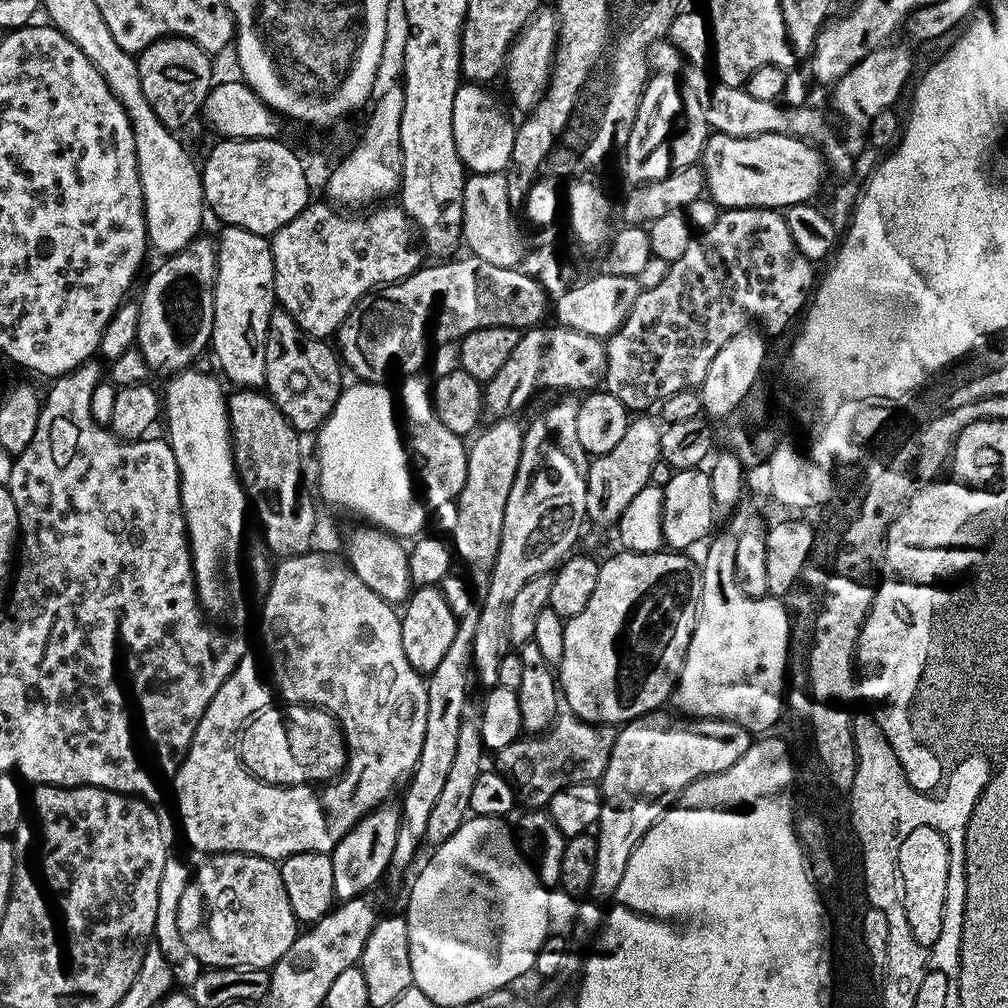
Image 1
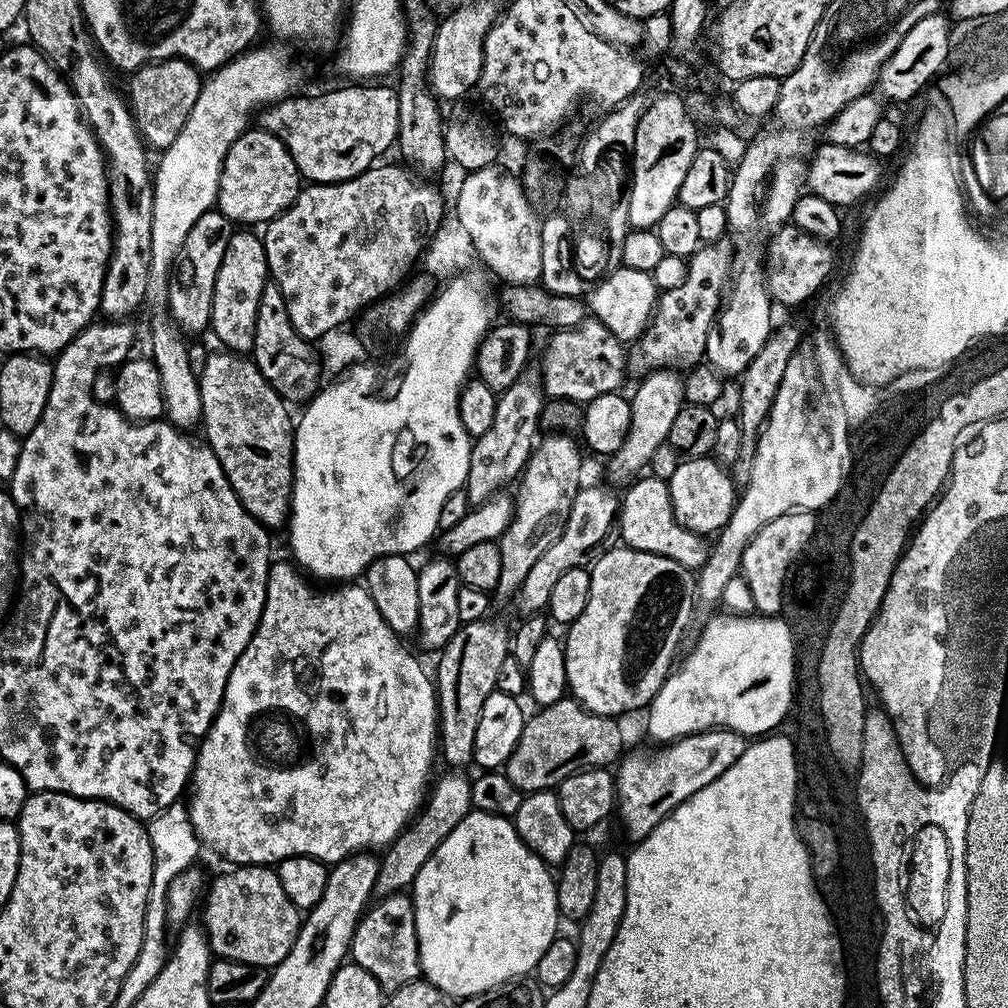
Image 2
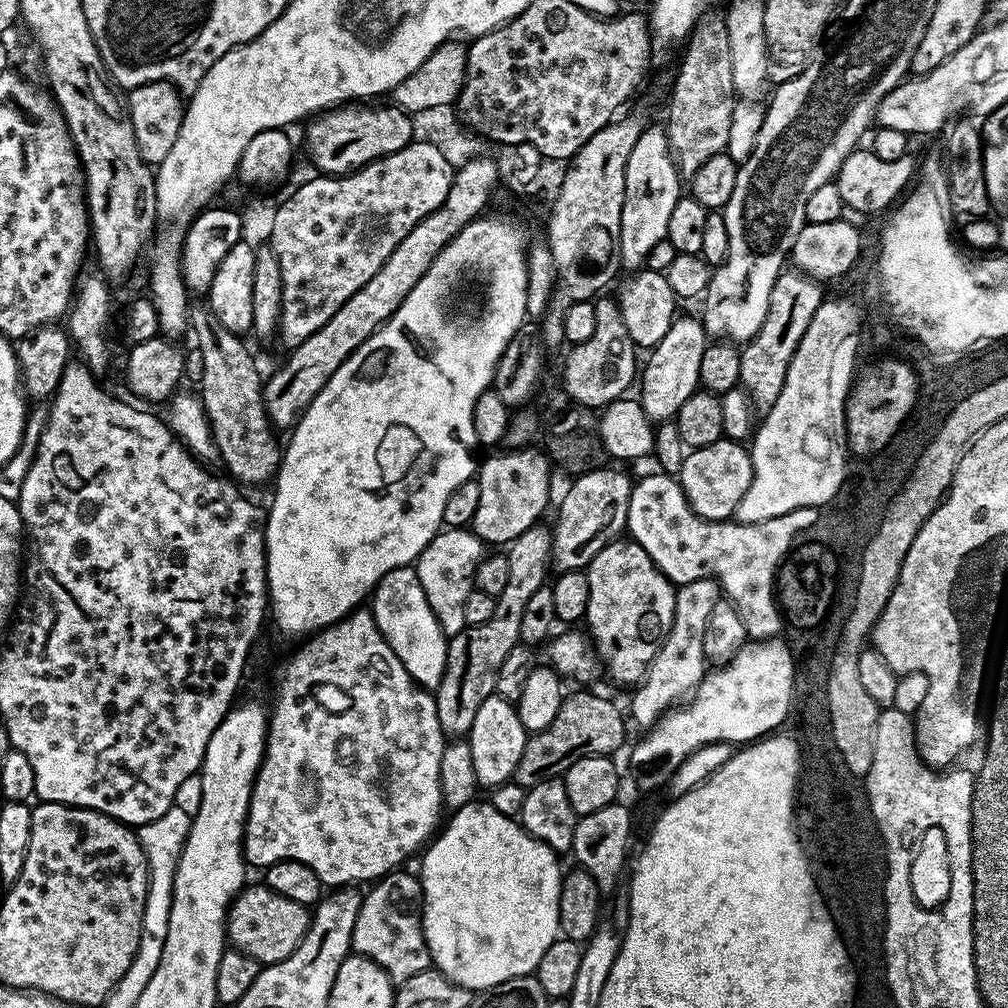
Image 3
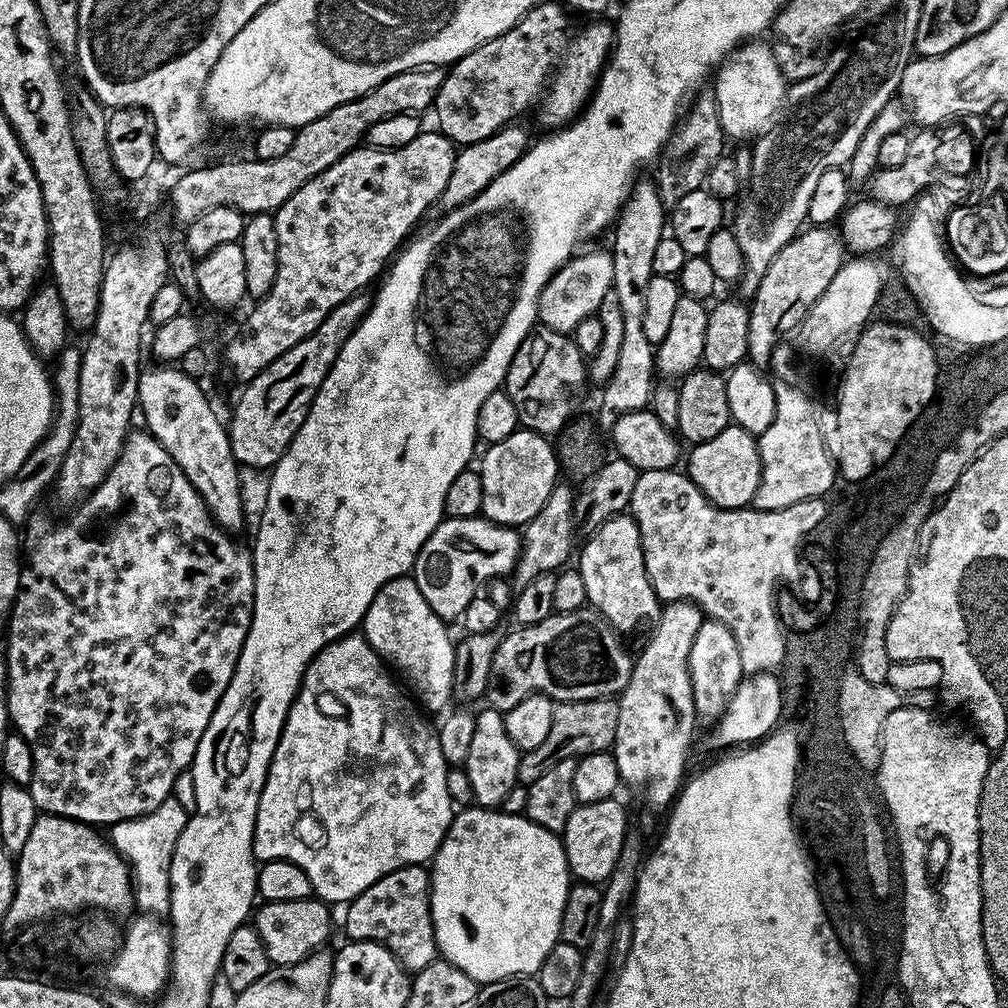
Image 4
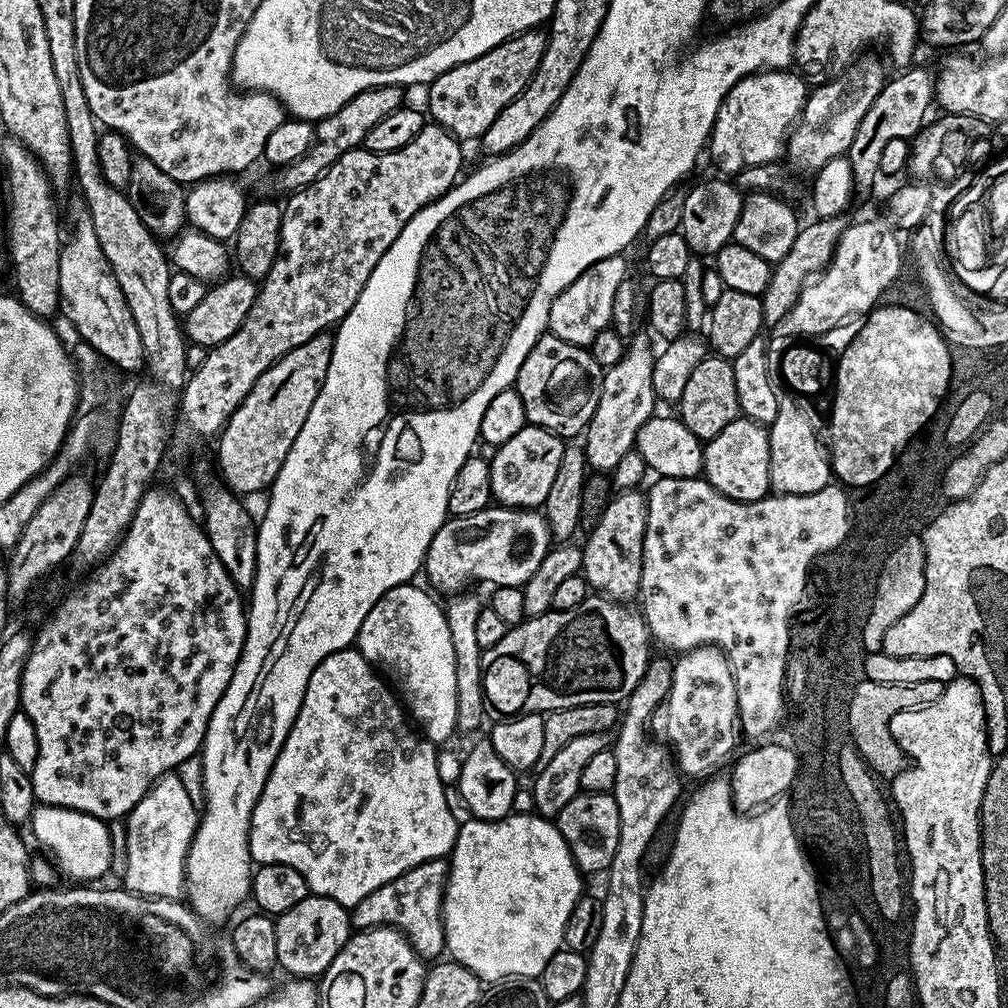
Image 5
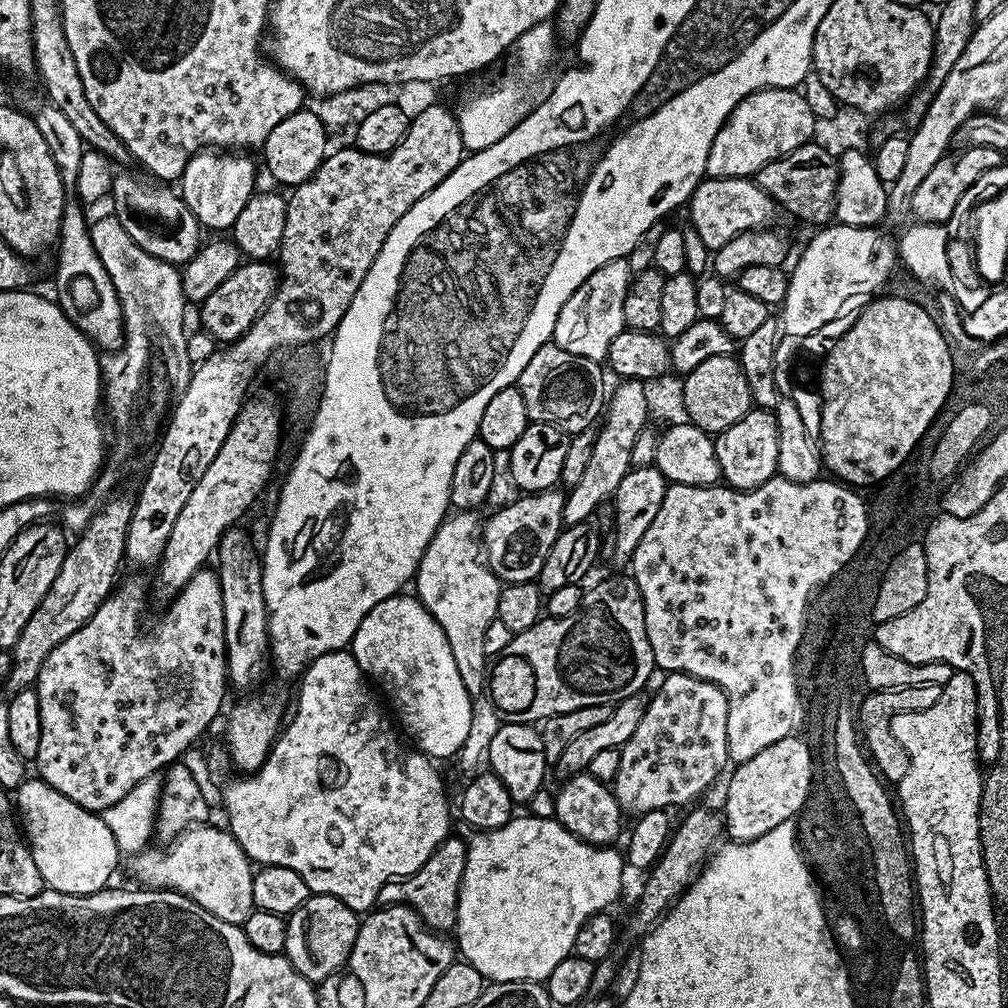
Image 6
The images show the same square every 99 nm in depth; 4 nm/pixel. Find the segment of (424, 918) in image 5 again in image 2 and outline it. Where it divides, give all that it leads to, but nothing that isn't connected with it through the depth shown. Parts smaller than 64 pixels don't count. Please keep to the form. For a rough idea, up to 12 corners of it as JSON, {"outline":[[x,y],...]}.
{"outline":[[407,891],[381,896],[352,935],[350,960],[385,994],[421,979]]}

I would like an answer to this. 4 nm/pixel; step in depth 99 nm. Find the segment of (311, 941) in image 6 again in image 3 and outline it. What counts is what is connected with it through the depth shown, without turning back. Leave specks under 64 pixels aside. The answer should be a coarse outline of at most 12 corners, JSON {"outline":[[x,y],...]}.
{"outline":[[263,882],[228,907],[226,940],[261,966],[294,954],[305,905]]}

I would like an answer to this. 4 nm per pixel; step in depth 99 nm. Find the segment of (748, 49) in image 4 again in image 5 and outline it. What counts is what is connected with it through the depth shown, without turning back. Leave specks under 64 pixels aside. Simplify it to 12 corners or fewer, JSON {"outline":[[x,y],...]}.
{"outline":[[792,70],[736,83],[706,145],[722,171],[779,161],[810,88]]}

